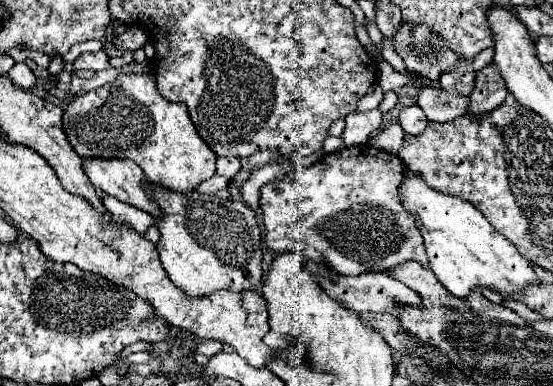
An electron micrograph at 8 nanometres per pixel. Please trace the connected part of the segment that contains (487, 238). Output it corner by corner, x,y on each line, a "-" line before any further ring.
408,168
404,170
400,184
400,198
404,210
416,218
430,270
454,296
464,298
478,286
498,292
520,292
526,282
536,282
530,262
506,238
502,238
502,234
496,234
486,216
482,216
470,202
430,188
426,180

